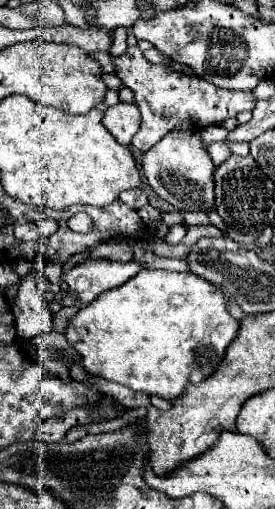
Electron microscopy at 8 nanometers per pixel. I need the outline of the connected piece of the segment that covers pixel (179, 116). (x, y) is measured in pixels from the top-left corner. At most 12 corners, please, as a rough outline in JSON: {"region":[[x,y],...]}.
{"region":[[114,59],[142,113],[140,153],[174,129],[204,129],[256,97],[152,65]]}

